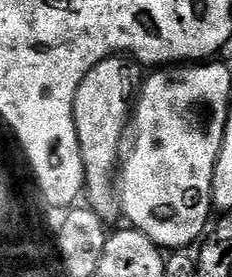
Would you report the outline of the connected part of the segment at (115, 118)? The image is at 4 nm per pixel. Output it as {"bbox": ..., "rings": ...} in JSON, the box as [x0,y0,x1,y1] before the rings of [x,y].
{"bbox":[74,56,136,198],"rings":[[[108,56],[100,64],[96,64],[86,73],[84,80],[74,93],[74,129],[80,140],[80,152],[86,169],[86,185],[89,193],[102,198],[106,194],[106,185],[111,185],[111,175],[115,173],[120,162],[120,146],[118,141],[124,134],[122,113],[129,111],[132,99],[136,94],[136,82],[130,75],[130,70],[122,66],[123,59],[118,56]]]}

